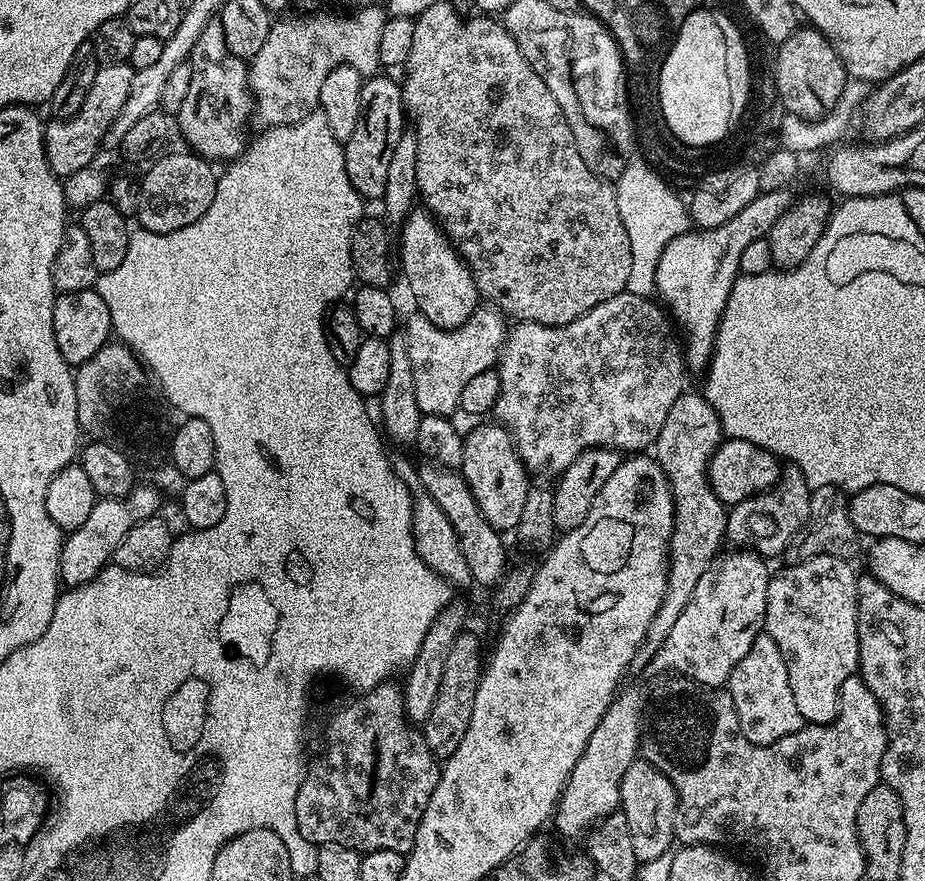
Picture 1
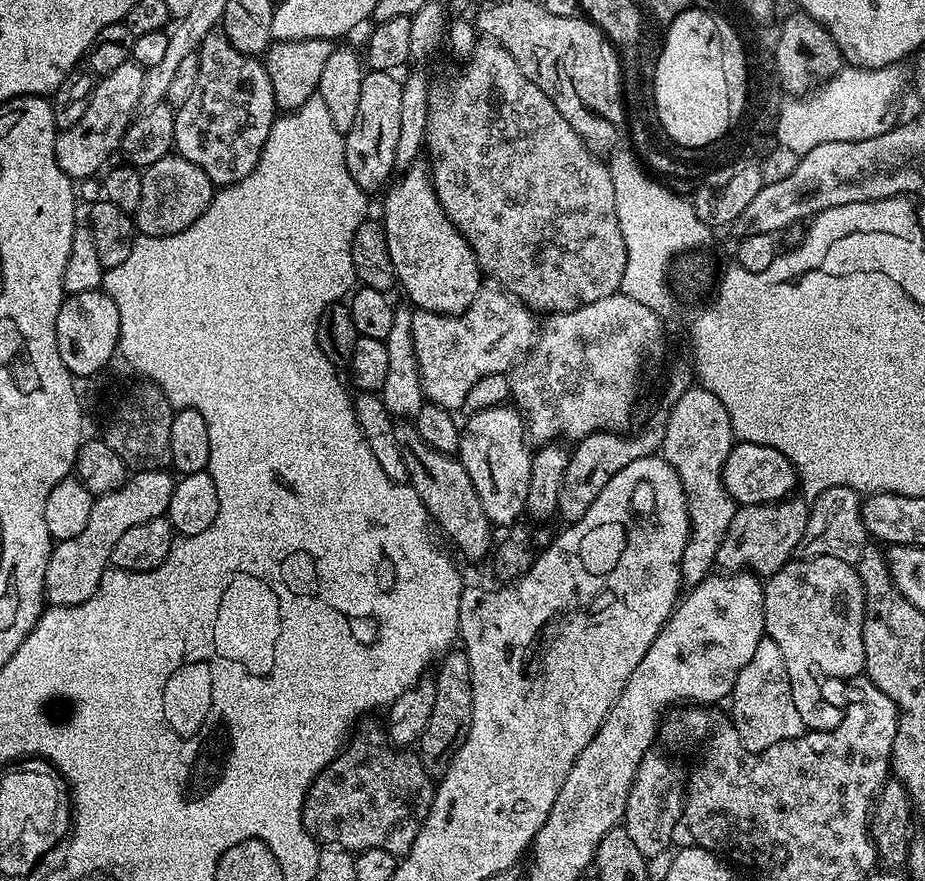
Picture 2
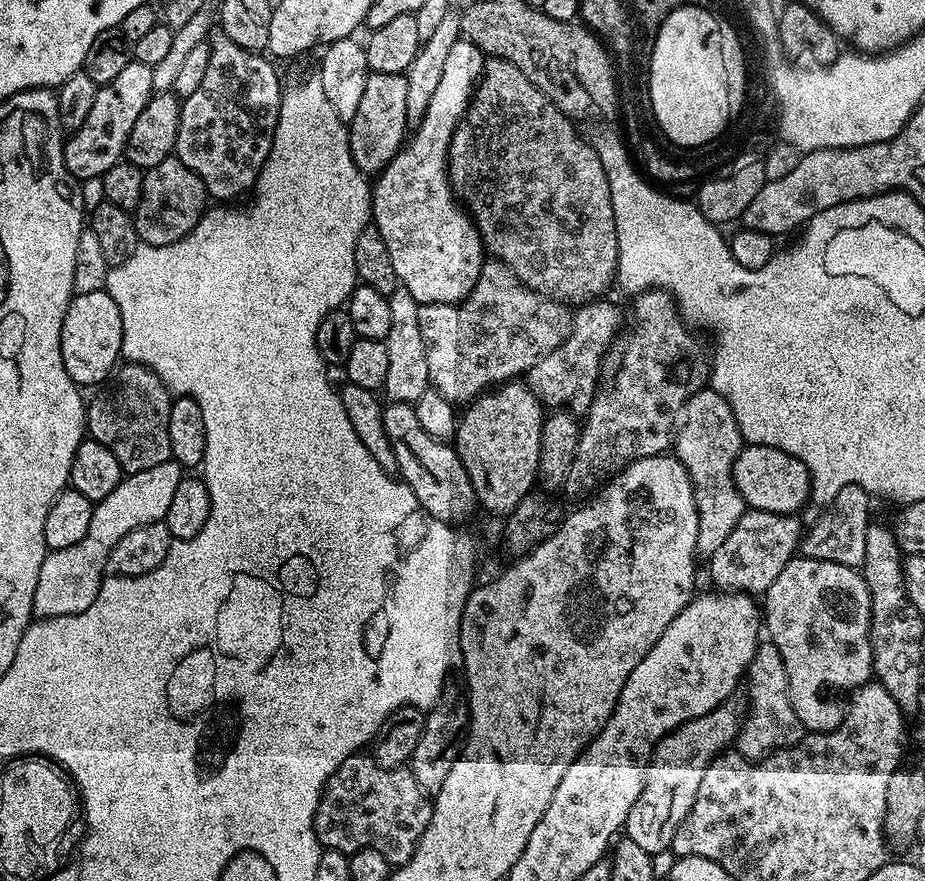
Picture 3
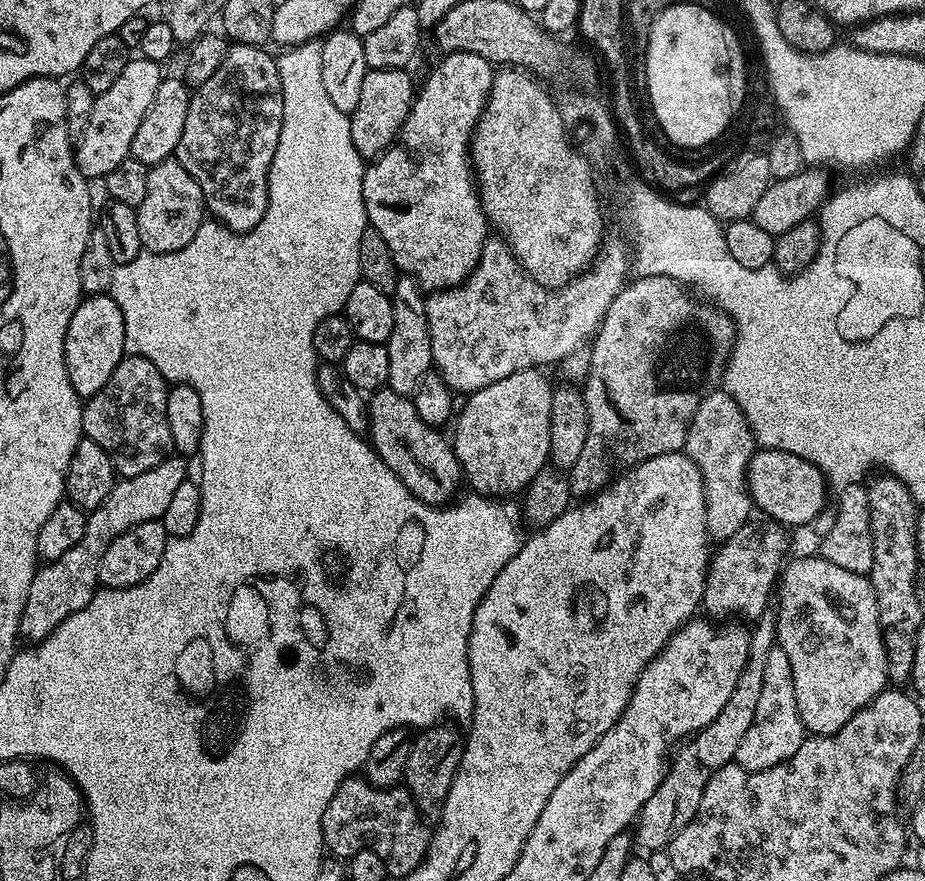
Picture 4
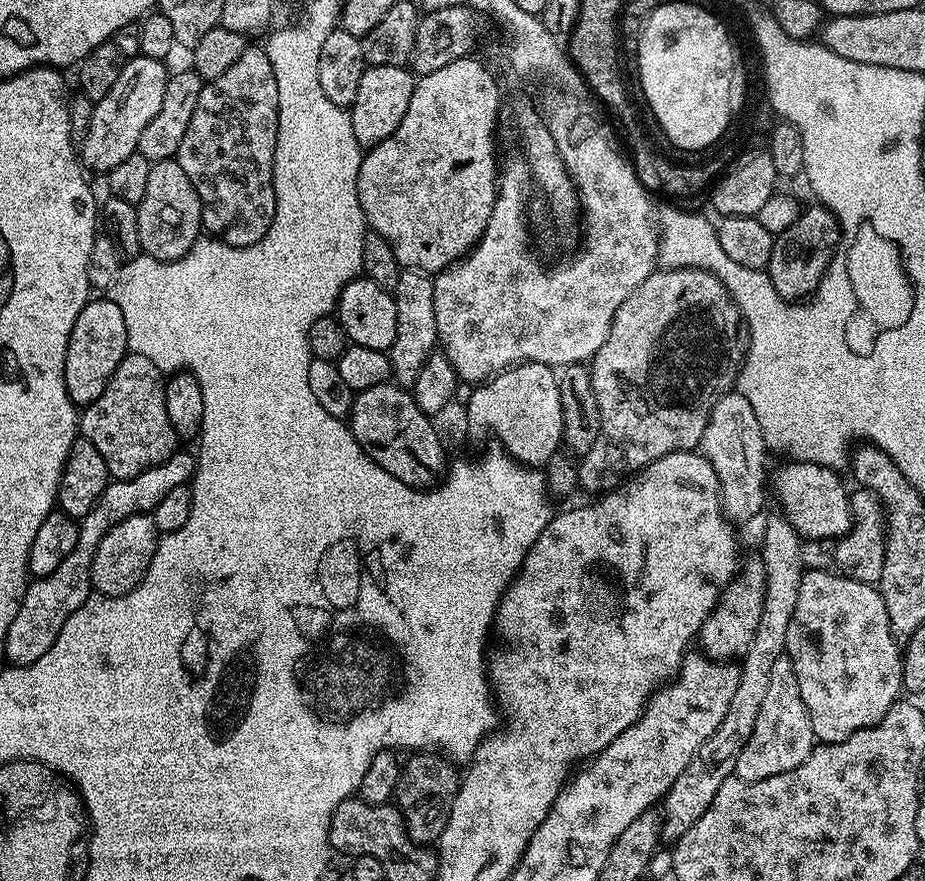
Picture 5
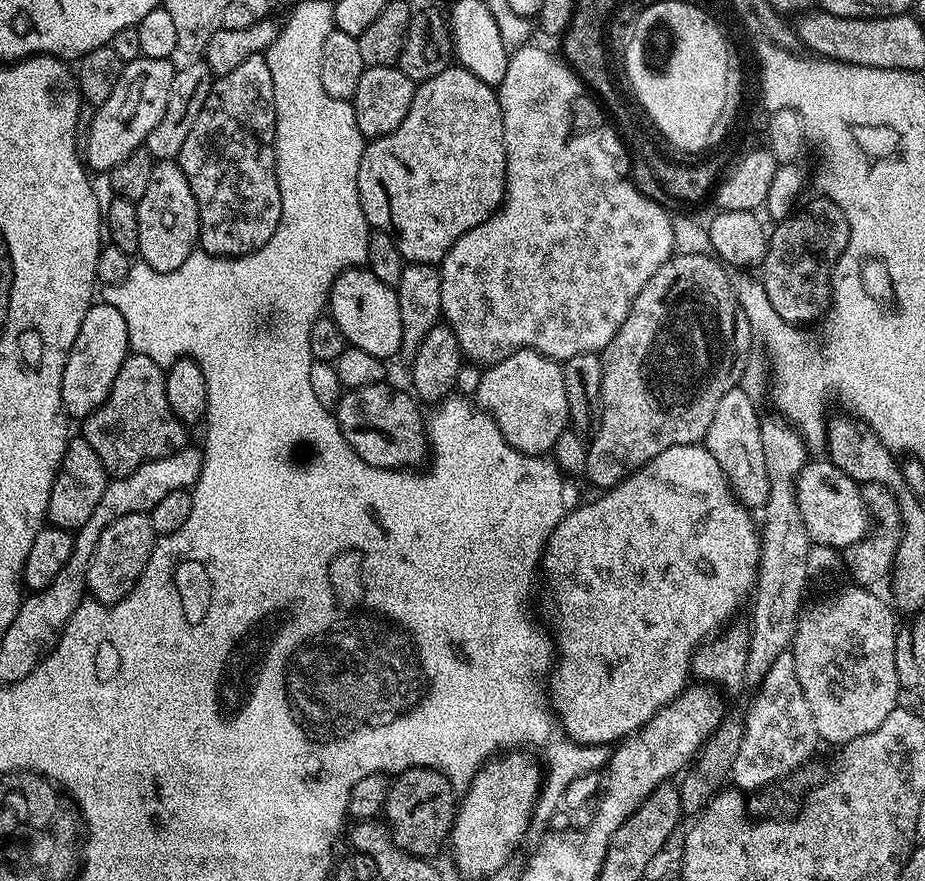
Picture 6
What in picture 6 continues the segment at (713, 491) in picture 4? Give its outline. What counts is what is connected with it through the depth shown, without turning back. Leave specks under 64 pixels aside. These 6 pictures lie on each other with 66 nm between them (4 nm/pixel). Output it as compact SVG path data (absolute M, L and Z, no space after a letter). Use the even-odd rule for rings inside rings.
M734 386L726 394L722 394L722 402L718 402L718 410L714 410L714 422L710 422L710 430L706 437L706 447L710 454L722 466L724 477L728 480L737 500L749 510L763 509L766 498L770 498L770 478L766 478L766 458L762 458L762 434L760 433L761 413L756 412L752 400Z

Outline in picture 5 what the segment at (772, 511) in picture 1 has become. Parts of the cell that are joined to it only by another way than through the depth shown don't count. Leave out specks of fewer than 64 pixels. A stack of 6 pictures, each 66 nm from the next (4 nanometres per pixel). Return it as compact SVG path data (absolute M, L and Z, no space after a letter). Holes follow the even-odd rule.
M763 559L748 560L745 564L743 561L736 575L716 599L714 610L700 627L698 644L705 656L717 662L732 662L743 658L750 646L750 638L754 638L754 630L758 630L758 618L762 618L765 594L766 574Z

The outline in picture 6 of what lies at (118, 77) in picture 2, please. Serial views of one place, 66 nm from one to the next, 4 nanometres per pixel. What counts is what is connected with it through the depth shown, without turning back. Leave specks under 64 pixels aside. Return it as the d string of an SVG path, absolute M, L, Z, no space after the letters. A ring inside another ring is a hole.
M141 56L138 60L125 63L122 78L118 78L118 86L114 86L114 94L110 94L110 98L95 109L86 137L82 159L93 173L111 173L113 168L117 168L126 158L130 158L130 154L134 154L136 148L143 145L150 130L158 126L158 118L162 118L166 110L166 98L170 94L170 82L175 73L172 60Z

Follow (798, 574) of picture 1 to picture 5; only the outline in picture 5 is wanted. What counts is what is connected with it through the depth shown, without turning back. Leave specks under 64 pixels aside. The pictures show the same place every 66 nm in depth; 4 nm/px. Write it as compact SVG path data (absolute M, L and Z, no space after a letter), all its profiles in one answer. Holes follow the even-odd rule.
M812 567L805 571L784 647L794 662L798 690L802 690L810 726L821 744L848 740L850 734L881 720L901 695L904 669L902 648L890 626L879 587L831 571Z

